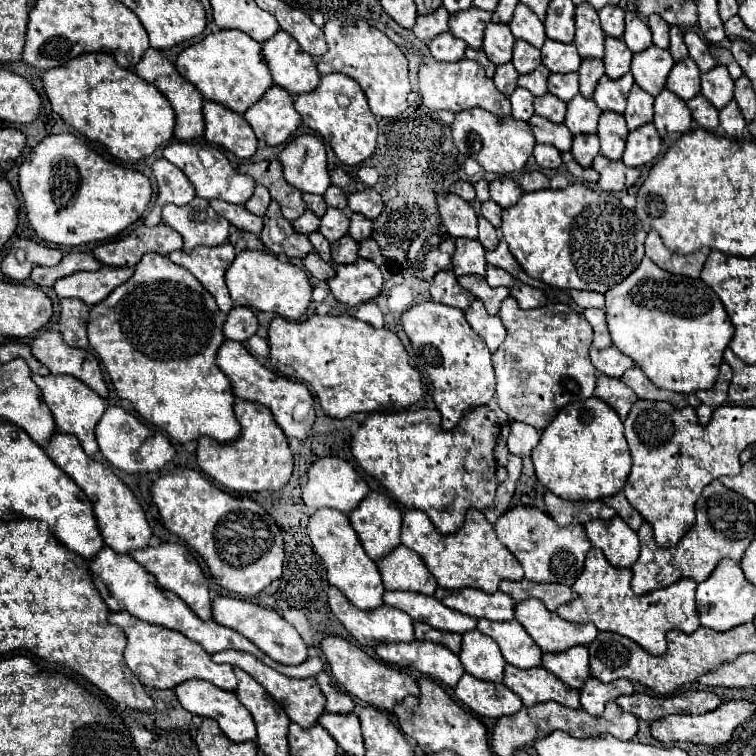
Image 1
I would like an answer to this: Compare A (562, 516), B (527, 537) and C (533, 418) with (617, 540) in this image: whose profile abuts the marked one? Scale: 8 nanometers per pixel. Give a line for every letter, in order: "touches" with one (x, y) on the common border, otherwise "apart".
A: touches (600, 519)
B: touches (587, 536)
C: apart

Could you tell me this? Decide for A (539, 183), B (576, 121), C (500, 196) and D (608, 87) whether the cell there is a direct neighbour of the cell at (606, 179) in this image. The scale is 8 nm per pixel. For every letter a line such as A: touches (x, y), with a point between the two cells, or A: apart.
A: apart
B: apart
C: apart
D: apart

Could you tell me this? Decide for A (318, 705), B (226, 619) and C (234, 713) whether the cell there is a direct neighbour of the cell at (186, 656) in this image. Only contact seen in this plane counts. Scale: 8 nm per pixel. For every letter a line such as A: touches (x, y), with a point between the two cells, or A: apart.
A: touches (220, 663)
B: apart
C: touches (204, 680)

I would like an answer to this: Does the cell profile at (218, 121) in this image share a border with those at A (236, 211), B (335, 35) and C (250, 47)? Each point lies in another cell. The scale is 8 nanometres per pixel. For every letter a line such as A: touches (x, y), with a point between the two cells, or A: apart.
A: apart
B: apart
C: touches (224, 106)

